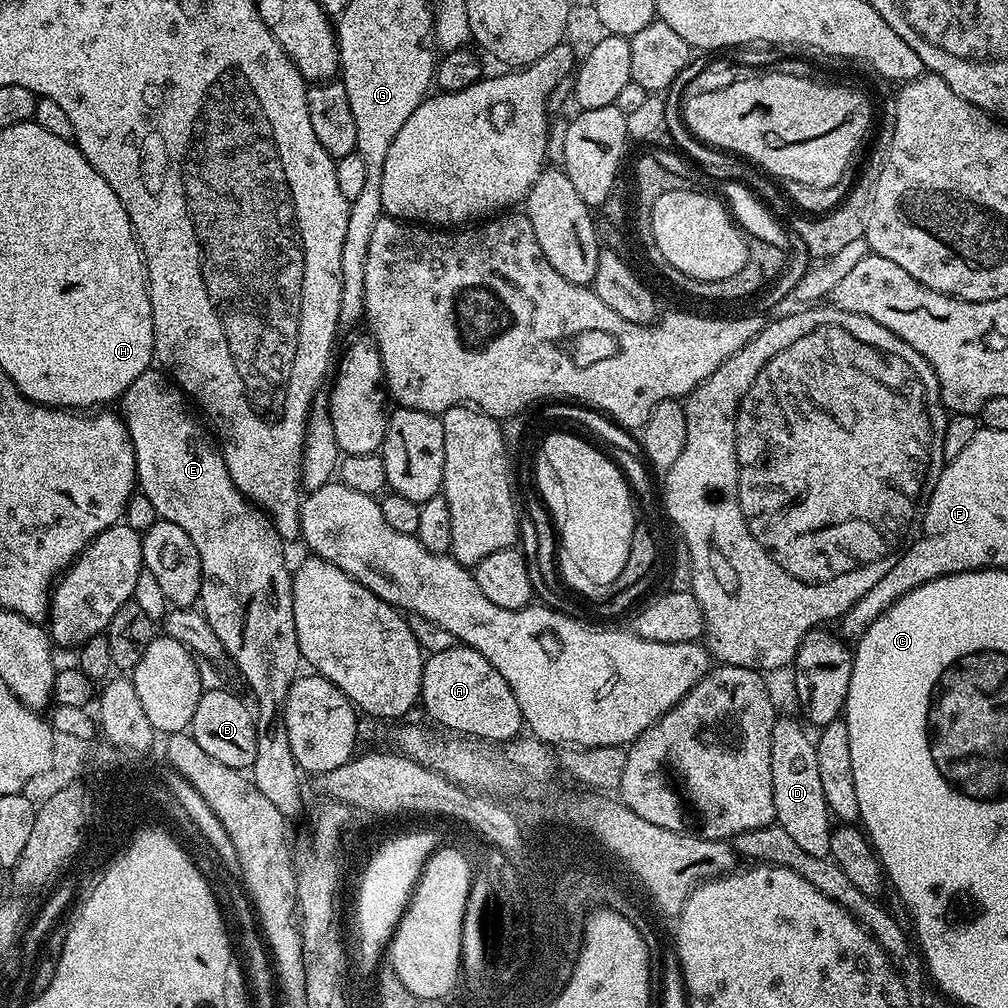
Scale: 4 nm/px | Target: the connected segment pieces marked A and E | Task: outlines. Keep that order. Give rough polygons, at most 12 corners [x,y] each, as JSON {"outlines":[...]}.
{"outlines":[[[467,646],[425,659],[419,703],[464,738],[525,727],[506,678]],[[163,371],[130,382],[136,483],[198,550],[199,607],[256,699],[250,779],[293,818],[277,722],[302,668],[271,519]]]}

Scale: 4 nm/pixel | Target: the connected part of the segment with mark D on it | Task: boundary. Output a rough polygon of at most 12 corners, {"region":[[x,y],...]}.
{"region":[[794,719],[771,731],[777,825],[827,857],[834,826],[815,741]]}

